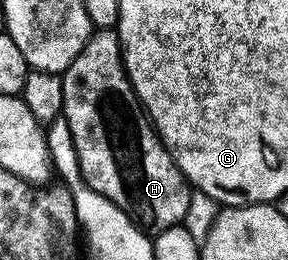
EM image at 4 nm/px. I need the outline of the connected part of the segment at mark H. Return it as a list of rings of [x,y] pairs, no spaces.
[[[97,29],[90,36],[89,41],[83,47],[83,51],[79,51],[79,55],[75,60],[65,68],[61,82],[63,83],[63,103],[65,104],[63,121],[69,124],[69,133],[73,136],[73,149],[77,152],[78,163],[81,164],[80,180],[90,185],[95,191],[99,191],[99,195],[111,199],[111,203],[115,203],[115,207],[122,209],[137,224],[138,229],[146,235],[156,235],[164,229],[171,228],[172,225],[182,224],[187,215],[187,203],[189,202],[191,186],[181,173],[179,166],[173,162],[172,153],[165,148],[164,141],[157,136],[157,130],[154,129],[153,122],[149,120],[141,102],[137,99],[137,92],[133,89],[133,84],[129,82],[129,76],[125,74],[125,61],[121,57],[121,39],[116,32],[113,29]]]

